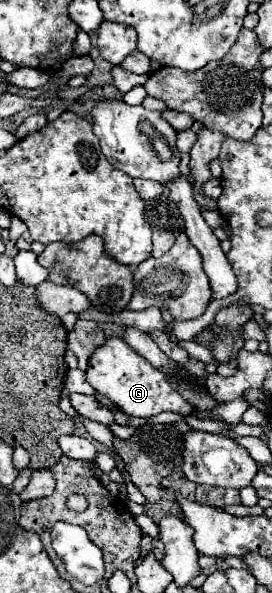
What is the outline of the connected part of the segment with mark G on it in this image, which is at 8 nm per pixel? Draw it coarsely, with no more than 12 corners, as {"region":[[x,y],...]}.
{"region":[[108,339],[88,383],[132,417],[190,415],[164,373]]}

